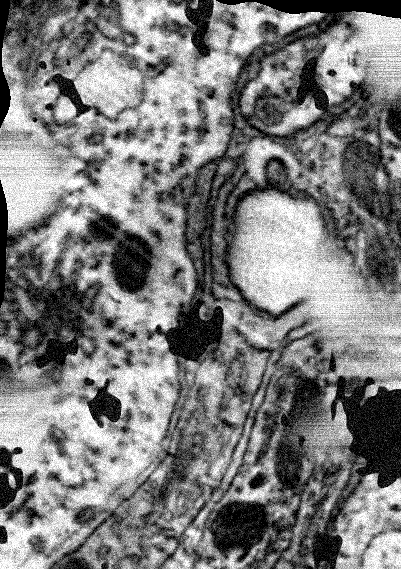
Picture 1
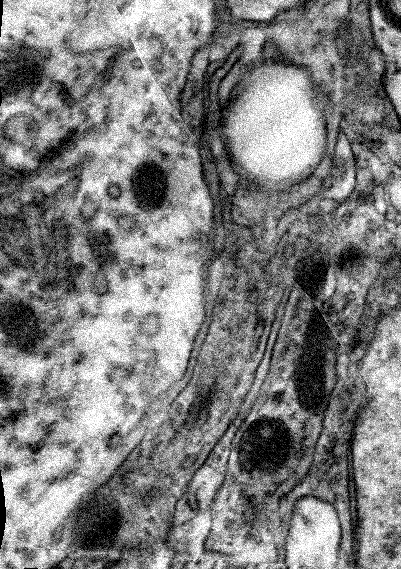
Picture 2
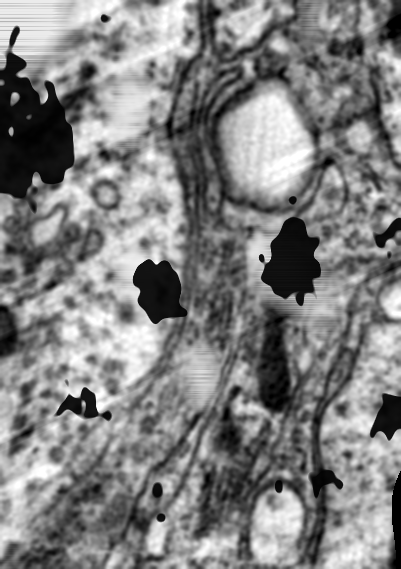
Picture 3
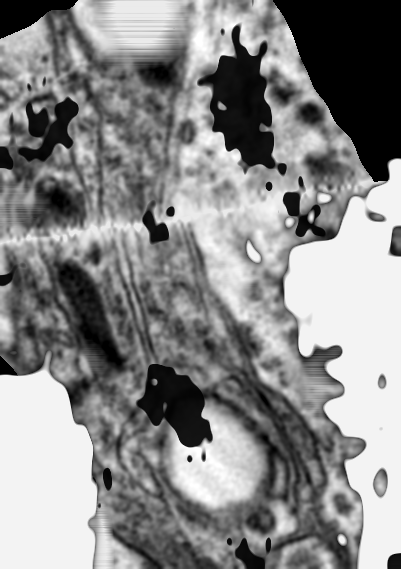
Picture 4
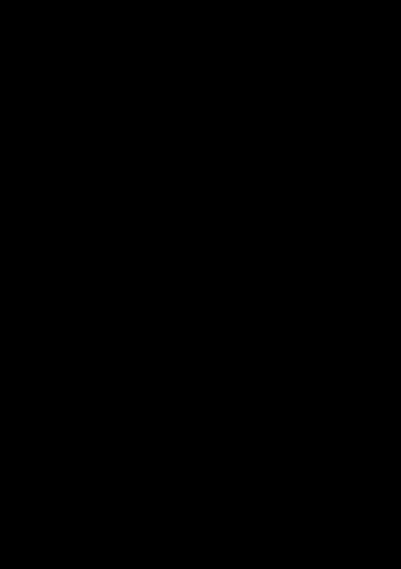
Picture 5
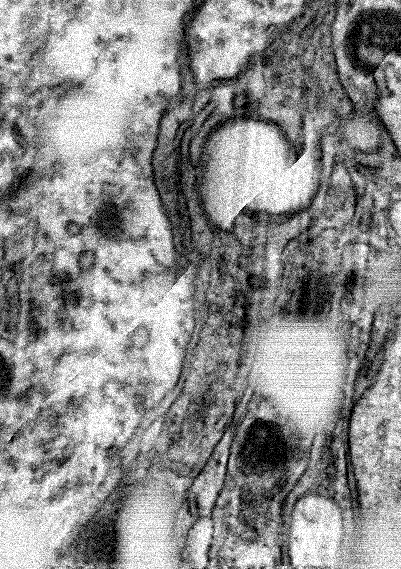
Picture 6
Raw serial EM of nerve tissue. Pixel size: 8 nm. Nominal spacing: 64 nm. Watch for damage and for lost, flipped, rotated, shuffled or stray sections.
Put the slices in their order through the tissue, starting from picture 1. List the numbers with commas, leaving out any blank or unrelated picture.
1, 4, 2, 6, 3

